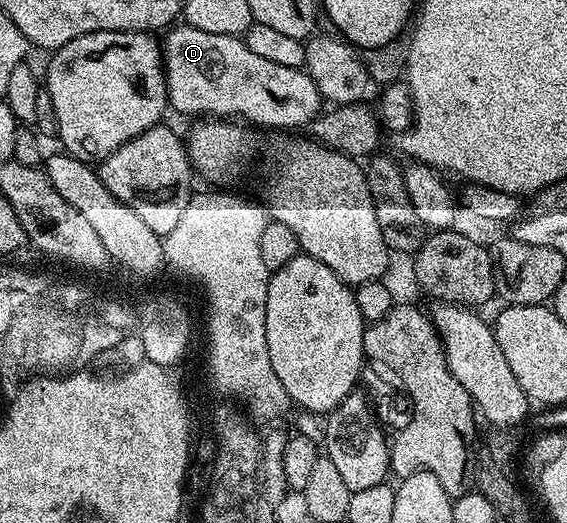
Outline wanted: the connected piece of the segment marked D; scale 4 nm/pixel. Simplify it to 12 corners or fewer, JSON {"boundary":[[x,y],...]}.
{"boundary":[[240,36],[164,37],[172,112],[266,130],[312,126],[304,68]]}

